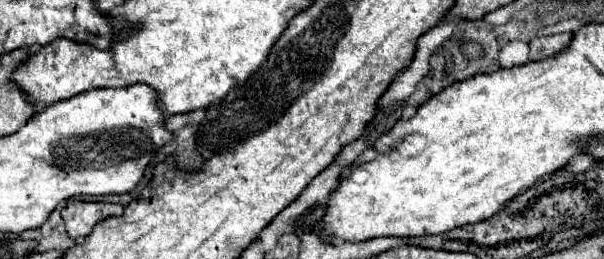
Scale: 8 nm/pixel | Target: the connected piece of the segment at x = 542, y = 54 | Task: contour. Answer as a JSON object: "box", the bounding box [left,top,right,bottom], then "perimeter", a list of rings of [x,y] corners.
{"box":[530,33,572,61],"perimeter":[[[572,33],[536,37],[530,41],[530,61],[542,61],[552,55],[558,55],[562,49],[570,45],[570,41],[572,41]]]}

